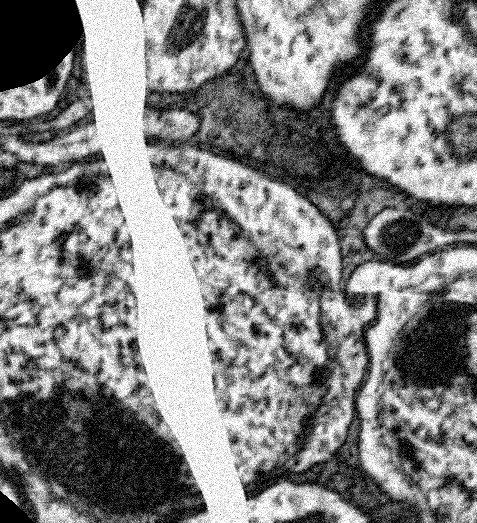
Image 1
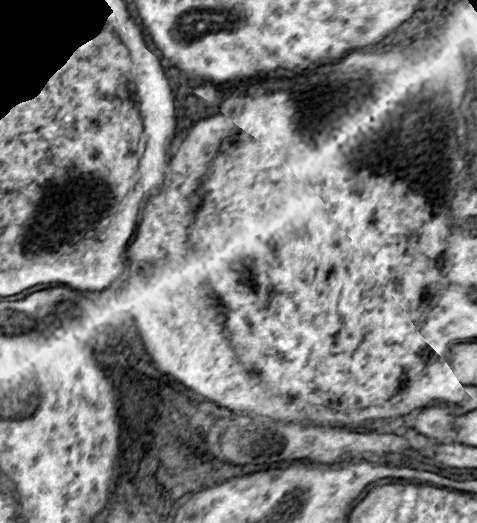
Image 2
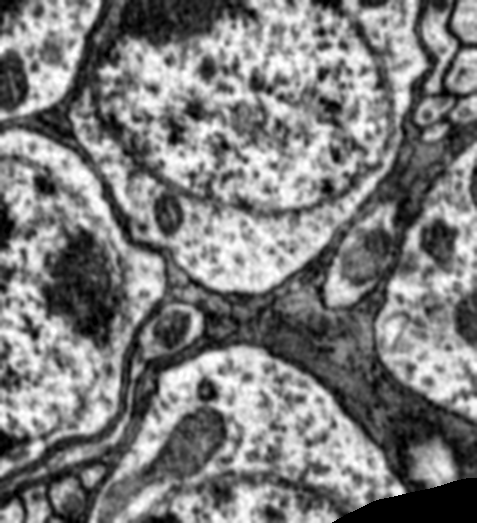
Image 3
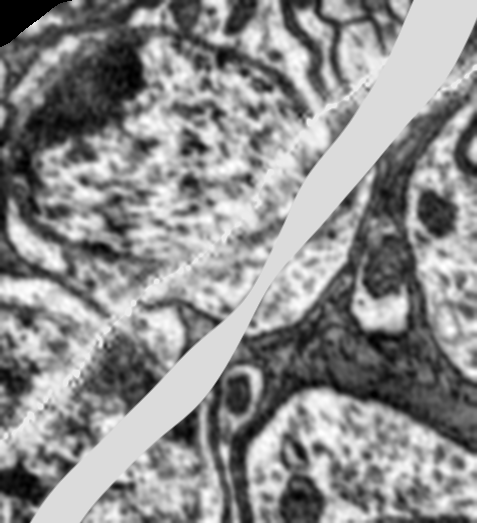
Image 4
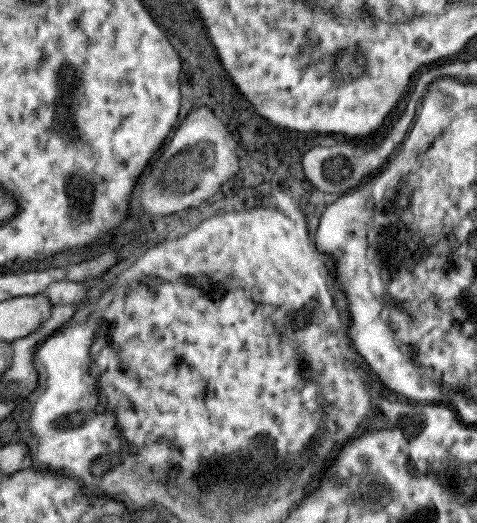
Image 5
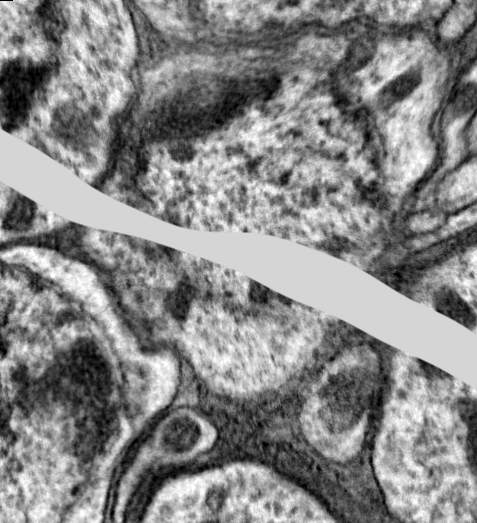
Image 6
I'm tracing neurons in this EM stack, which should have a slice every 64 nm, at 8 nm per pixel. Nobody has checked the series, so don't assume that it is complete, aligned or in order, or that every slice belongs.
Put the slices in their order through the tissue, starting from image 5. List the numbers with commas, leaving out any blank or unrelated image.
5, 6, 4, 3, 2, 1

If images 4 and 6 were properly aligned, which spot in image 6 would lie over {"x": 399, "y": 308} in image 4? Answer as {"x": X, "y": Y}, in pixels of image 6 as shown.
{"x": 353, "y": 428}

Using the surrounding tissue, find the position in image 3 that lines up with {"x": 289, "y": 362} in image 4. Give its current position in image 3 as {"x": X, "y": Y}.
{"x": 242, "y": 319}

